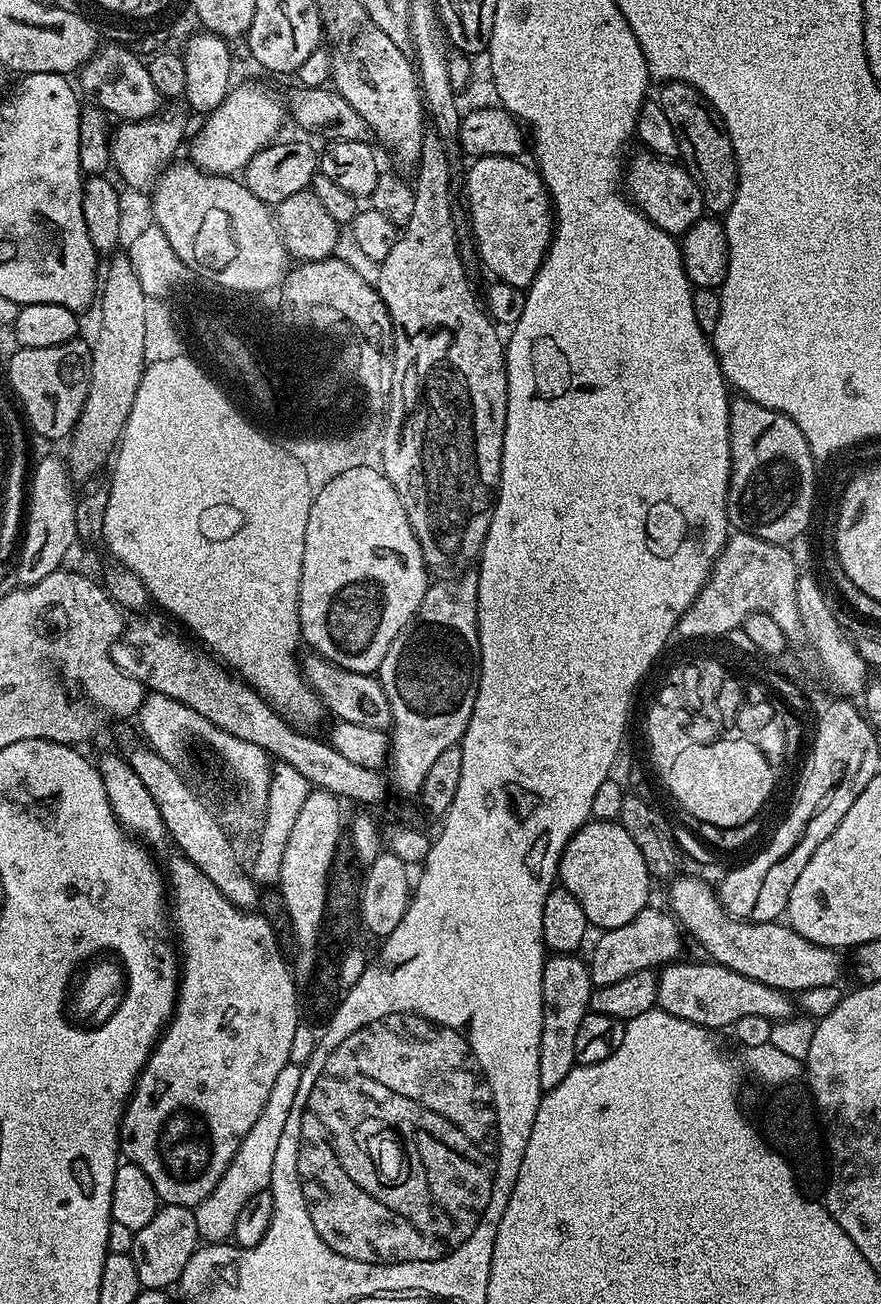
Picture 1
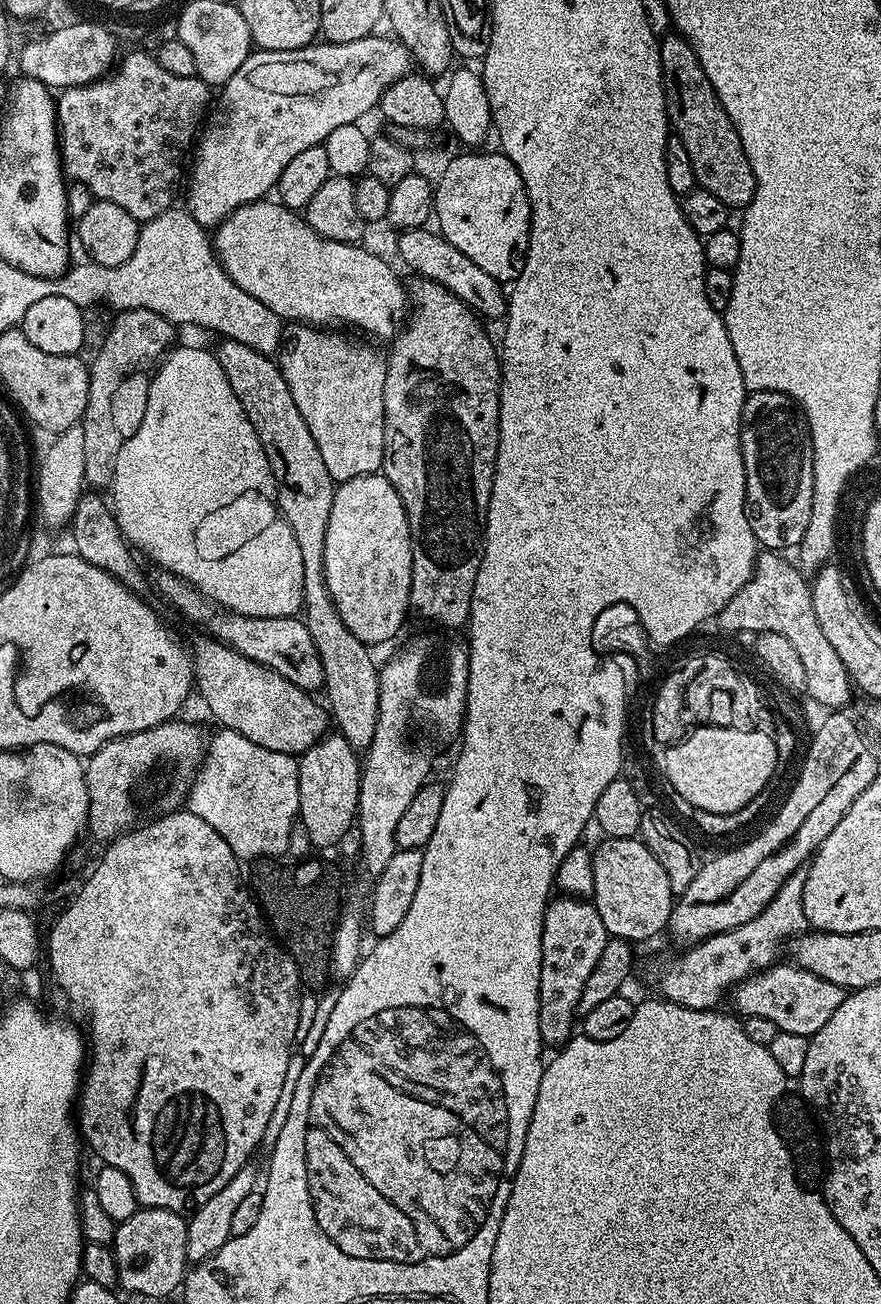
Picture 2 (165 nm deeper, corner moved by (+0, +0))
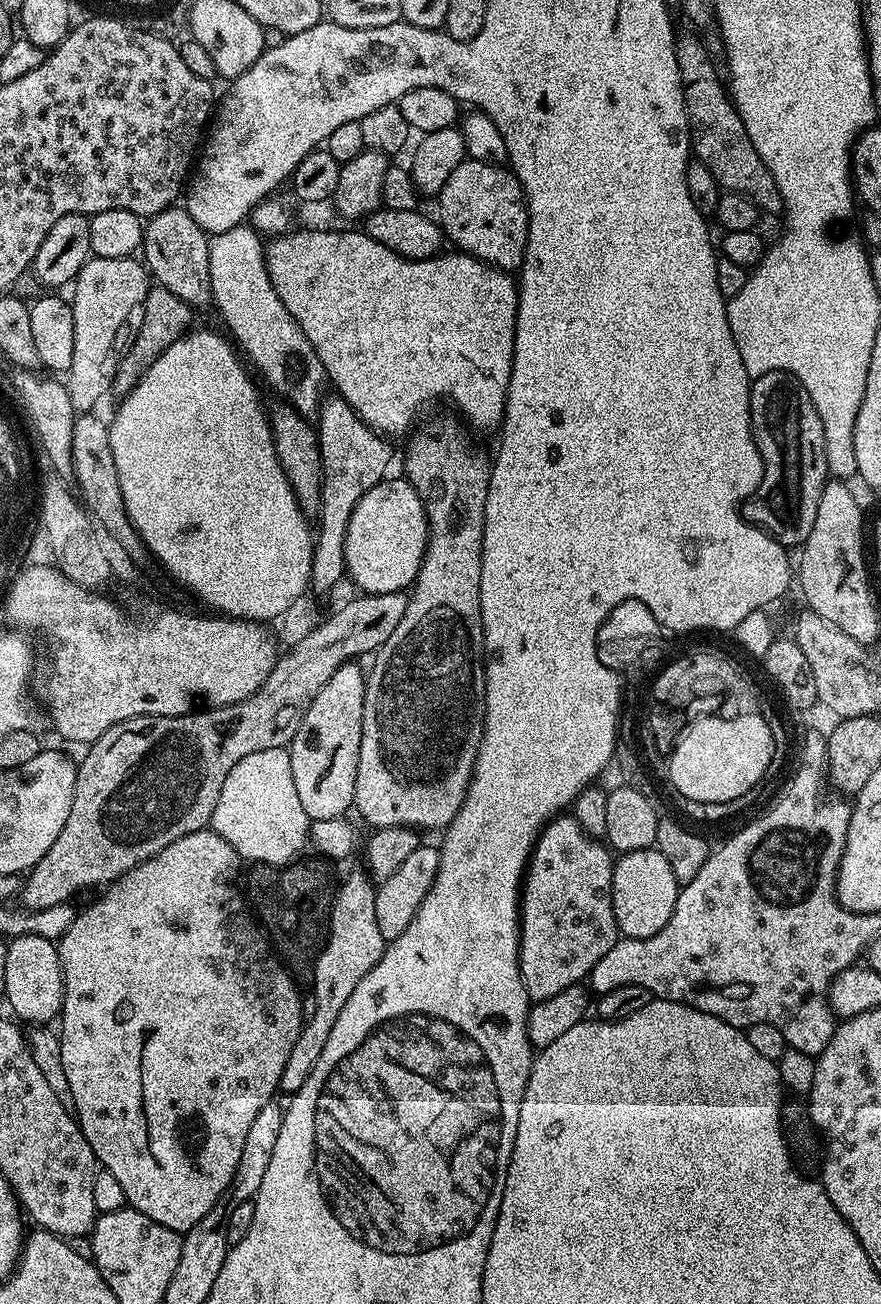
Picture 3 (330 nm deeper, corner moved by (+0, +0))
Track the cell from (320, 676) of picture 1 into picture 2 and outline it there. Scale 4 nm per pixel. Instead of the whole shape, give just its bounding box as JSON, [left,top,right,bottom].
[150,570,324,694]

